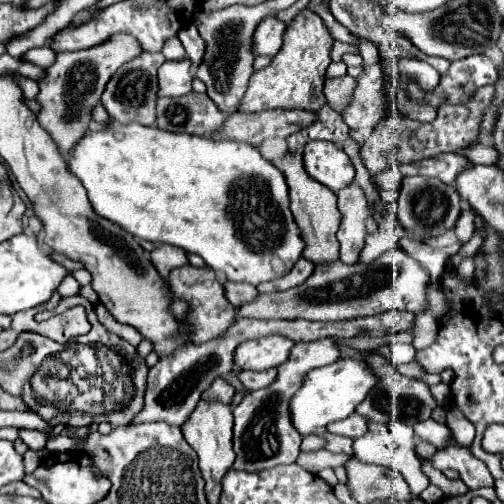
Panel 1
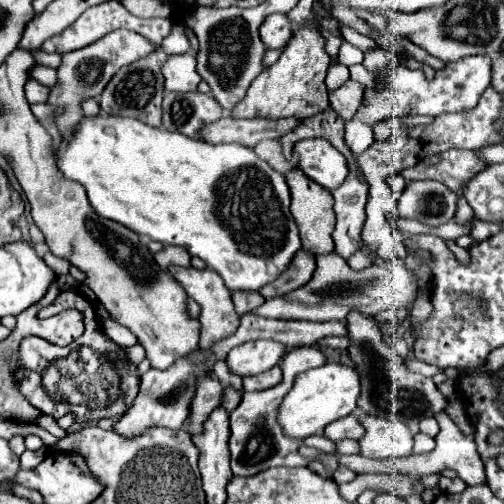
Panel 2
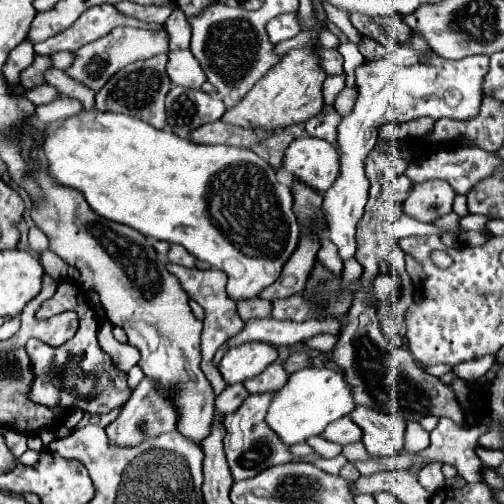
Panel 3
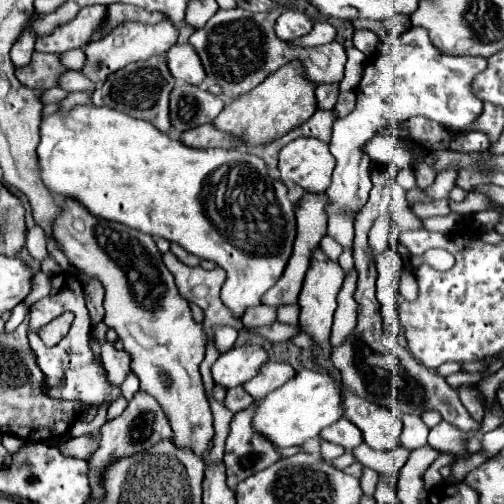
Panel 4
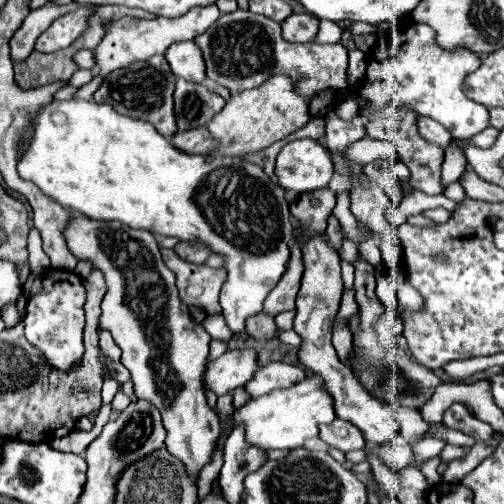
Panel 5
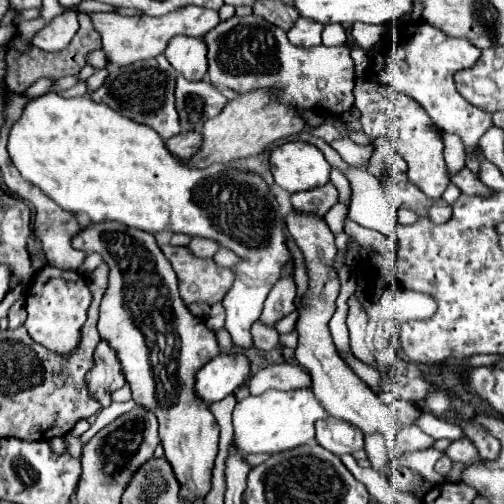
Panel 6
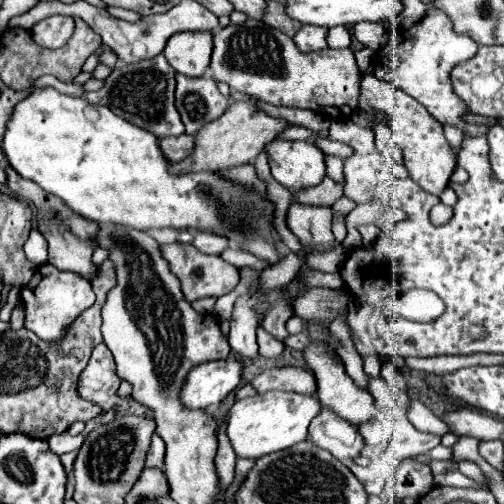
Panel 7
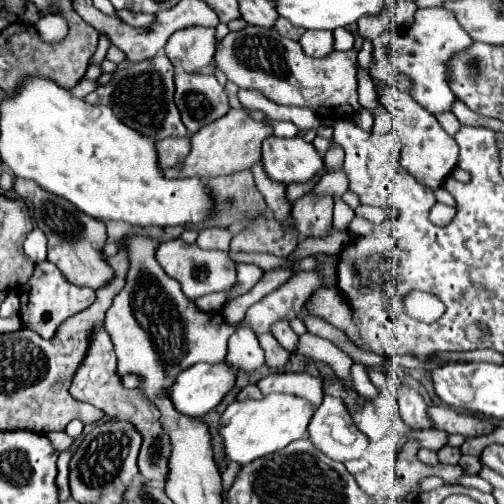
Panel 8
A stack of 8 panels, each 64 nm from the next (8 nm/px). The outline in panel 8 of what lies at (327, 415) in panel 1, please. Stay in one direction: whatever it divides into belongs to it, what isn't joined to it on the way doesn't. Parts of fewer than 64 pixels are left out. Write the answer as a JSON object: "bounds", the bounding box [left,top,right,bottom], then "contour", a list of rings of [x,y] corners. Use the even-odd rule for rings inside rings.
{"bounds":[220,394,314,464],"contour":[[[268,394],[260,400],[236,400],[220,418],[220,434],[224,440],[224,454],[232,462],[248,464],[256,458],[272,454],[292,440],[300,440],[306,434],[306,426],[314,416],[312,404],[292,394]]]}

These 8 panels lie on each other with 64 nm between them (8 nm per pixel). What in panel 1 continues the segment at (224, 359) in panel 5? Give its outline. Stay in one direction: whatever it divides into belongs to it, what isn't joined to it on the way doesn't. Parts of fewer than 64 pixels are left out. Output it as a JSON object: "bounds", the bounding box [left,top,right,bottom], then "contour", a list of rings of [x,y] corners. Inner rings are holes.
{"bounds":[234,334,294,370],"contour":[[[272,334],[254,340],[246,340],[234,352],[234,364],[240,370],[268,370],[288,360],[294,342],[286,336]]]}

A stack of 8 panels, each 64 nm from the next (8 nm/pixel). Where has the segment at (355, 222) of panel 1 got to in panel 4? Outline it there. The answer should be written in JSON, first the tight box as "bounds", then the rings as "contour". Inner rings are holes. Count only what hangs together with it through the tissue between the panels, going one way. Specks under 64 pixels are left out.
{"bounds":[326,28,486,272],"contour":[[[410,28],[402,38],[392,42],[388,54],[380,54],[370,60],[364,68],[362,80],[356,90],[356,108],[346,116],[338,118],[332,128],[330,152],[336,158],[336,170],[332,184],[326,190],[328,204],[328,236],[332,236],[344,250],[340,254],[340,266],[344,272],[354,268],[352,262],[352,240],[354,240],[354,218],[368,200],[372,188],[370,182],[370,160],[364,156],[364,144],[376,136],[378,126],[400,124],[412,116],[426,116],[440,124],[446,124],[454,134],[470,132],[470,124],[482,114],[482,102],[472,92],[472,80],[486,68],[486,58],[480,56],[446,56],[440,54],[424,28]]]}

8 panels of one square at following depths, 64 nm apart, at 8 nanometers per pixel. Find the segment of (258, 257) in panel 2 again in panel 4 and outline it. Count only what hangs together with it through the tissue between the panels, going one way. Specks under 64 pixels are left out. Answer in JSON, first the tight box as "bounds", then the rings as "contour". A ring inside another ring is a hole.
{"bounds":[38,106,296,318],"contour":[[[76,106],[70,112],[58,112],[42,120],[38,160],[42,182],[58,198],[74,198],[94,216],[176,242],[200,260],[212,260],[224,268],[228,272],[228,286],[222,288],[222,302],[238,318],[246,308],[260,304],[262,294],[276,284],[292,254],[296,238],[294,204],[288,200],[286,186],[270,178],[264,160],[250,152],[190,148],[152,128],[146,120],[106,106]]]}

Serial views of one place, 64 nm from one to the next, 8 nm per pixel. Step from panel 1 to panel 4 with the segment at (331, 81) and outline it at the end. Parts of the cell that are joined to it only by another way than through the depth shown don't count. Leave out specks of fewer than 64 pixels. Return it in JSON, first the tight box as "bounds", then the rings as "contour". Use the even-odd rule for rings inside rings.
{"bounds":[334,90,356,118],"contour":[[[352,90],[350,92],[340,92],[334,112],[336,112],[338,118],[344,118],[354,110],[354,106],[356,106],[356,94]]]}

